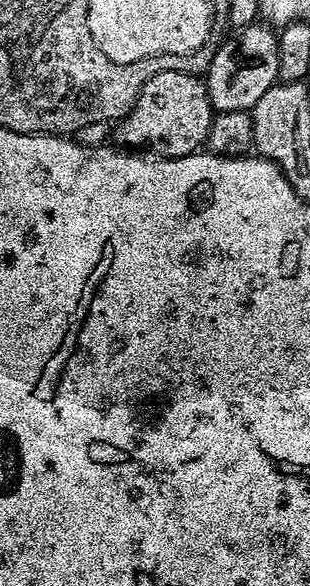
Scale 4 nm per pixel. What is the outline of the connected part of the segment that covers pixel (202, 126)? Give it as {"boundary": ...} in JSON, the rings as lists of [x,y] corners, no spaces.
{"boundary":[[[158,69],[148,80],[142,83],[142,94],[136,99],[129,113],[121,118],[117,126],[122,136],[121,144],[126,147],[147,145],[151,154],[163,157],[183,157],[199,152],[206,145],[206,136],[210,134],[210,125],[214,122],[215,108],[210,104],[206,82],[197,73],[185,73],[175,69]]]}

